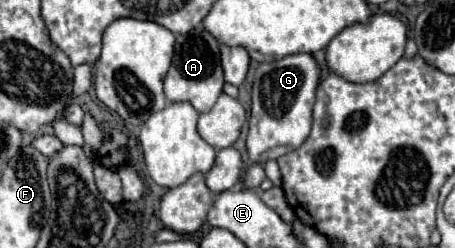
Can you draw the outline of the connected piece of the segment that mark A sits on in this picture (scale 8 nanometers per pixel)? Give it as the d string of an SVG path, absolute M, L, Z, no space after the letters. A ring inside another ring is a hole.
M197 28L185 36L177 36L175 56L165 78L165 96L169 102L189 102L197 112L209 112L215 100L223 92L223 72L219 62L219 42L205 32L205 28Z

